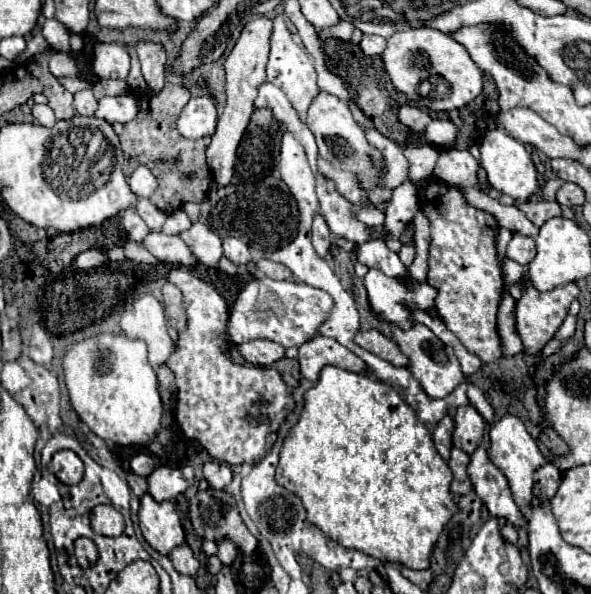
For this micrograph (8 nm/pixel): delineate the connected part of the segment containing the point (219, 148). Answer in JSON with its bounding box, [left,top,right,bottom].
[207,17,271,185]

